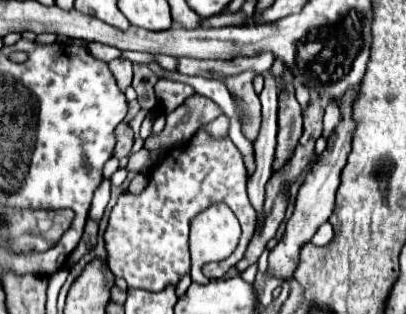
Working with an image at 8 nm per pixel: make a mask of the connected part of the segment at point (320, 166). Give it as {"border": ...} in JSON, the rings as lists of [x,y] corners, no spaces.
{"border":[[[354,89],[354,93],[350,93],[350,97],[346,97],[346,101],[342,101],[342,105],[340,105],[342,123],[336,127],[336,131],[328,139],[328,147],[322,153],[320,161],[312,165],[310,173],[306,175],[304,183],[300,185],[294,213],[286,223],[286,231],[284,231],[282,239],[278,241],[278,245],[270,251],[270,257],[268,257],[268,275],[272,275],[272,277],[278,277],[282,281],[292,277],[292,273],[296,271],[296,265],[300,263],[300,249],[304,247],[304,243],[308,243],[312,239],[312,235],[318,231],[318,227],[328,221],[328,217],[334,209],[334,195],[336,195],[336,189],[340,185],[340,171],[346,165],[346,157],[350,153],[350,137],[354,133],[352,103],[356,99],[356,93],[358,93],[358,89]]]}

